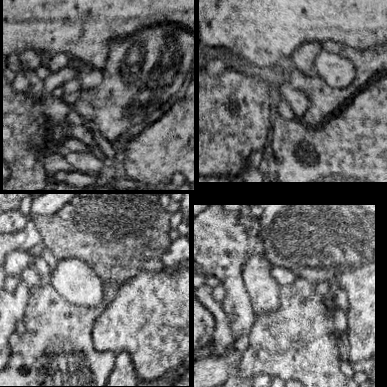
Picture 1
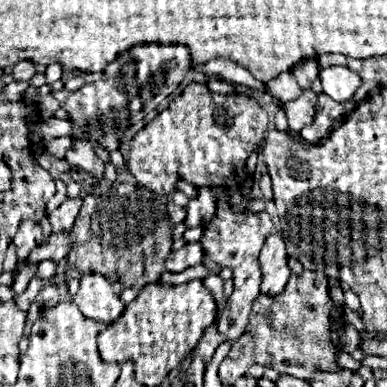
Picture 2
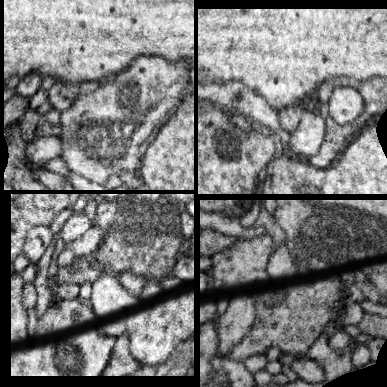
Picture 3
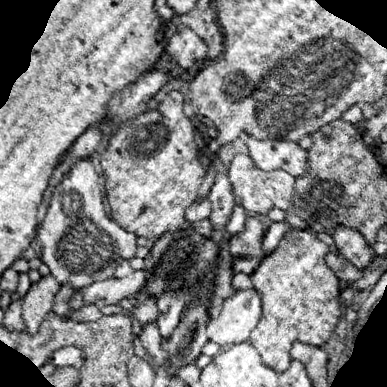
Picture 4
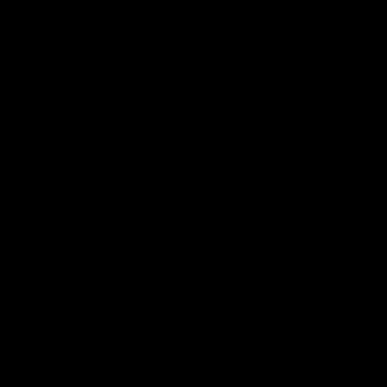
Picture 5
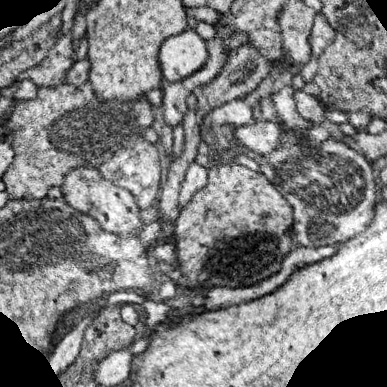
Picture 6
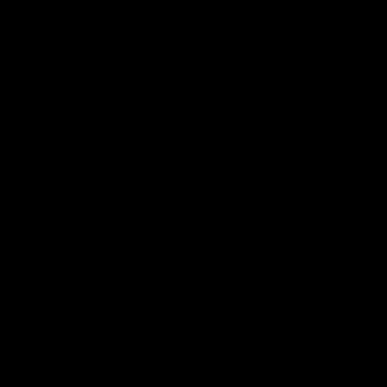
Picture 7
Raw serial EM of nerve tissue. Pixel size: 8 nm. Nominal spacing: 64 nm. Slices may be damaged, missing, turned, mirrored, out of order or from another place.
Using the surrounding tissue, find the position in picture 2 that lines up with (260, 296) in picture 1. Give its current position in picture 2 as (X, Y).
(267, 286)

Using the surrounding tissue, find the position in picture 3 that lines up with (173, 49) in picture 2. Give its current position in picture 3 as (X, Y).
(179, 57)

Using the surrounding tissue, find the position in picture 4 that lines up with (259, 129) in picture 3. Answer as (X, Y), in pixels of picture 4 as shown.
(157, 95)

